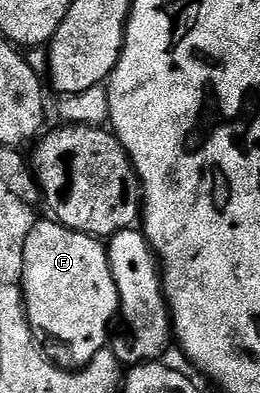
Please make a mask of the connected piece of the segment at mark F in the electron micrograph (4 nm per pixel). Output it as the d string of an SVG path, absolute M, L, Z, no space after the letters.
M48 217L36 221L25 241L22 290L24 310L28 313L28 323L33 332L40 337L45 335L56 343L64 343L64 347L47 348L47 356L56 366L83 369L95 355L109 346L108 326L112 318L117 318L120 298L114 285L107 246L97 236L63 227Z

